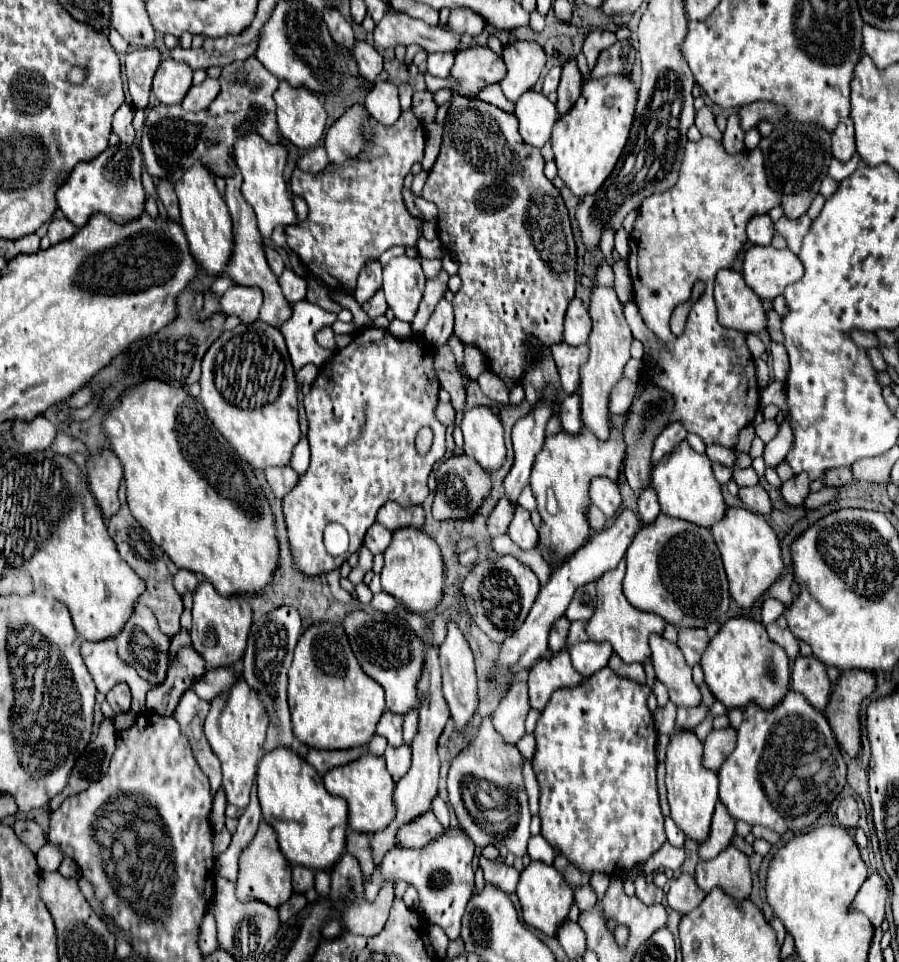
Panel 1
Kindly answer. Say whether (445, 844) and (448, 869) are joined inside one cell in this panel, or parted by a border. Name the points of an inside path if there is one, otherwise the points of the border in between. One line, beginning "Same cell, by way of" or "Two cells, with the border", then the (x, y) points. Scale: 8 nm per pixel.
Same cell, by way of (444, 857)

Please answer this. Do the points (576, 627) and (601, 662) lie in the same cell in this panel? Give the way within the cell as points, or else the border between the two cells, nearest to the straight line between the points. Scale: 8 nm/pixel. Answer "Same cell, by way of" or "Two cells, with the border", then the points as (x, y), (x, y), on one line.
Two cells, with the border (568, 649), (571, 649), (571, 646), (574, 646), (575, 644), (586, 642), (588, 639)

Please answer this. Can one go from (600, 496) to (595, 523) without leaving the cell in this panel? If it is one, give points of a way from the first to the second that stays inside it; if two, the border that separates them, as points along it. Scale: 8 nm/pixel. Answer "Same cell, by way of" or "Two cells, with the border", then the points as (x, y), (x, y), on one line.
Two cells, with the border (591, 505), (599, 508), (599, 510), (601, 510), (601, 512), (603, 512), (603, 514), (607, 518)

